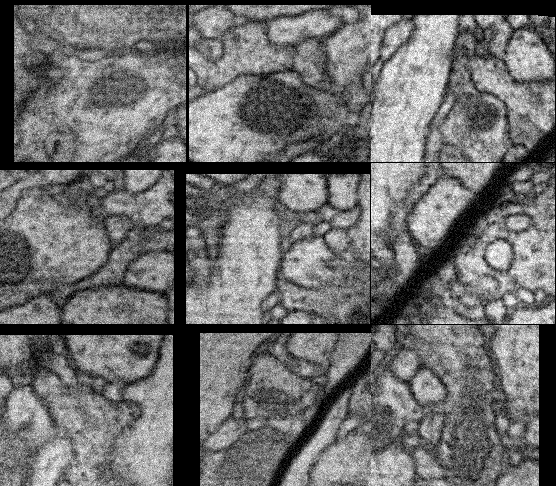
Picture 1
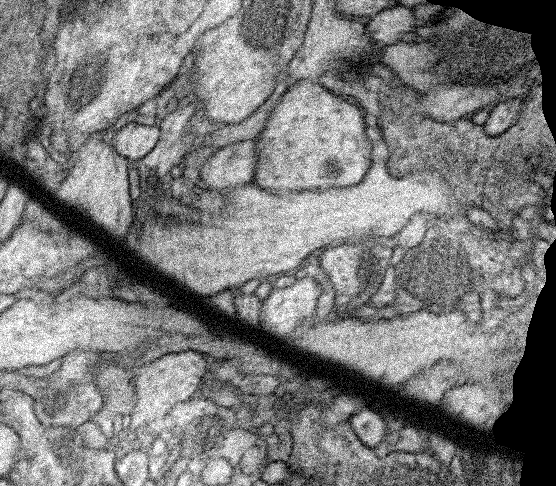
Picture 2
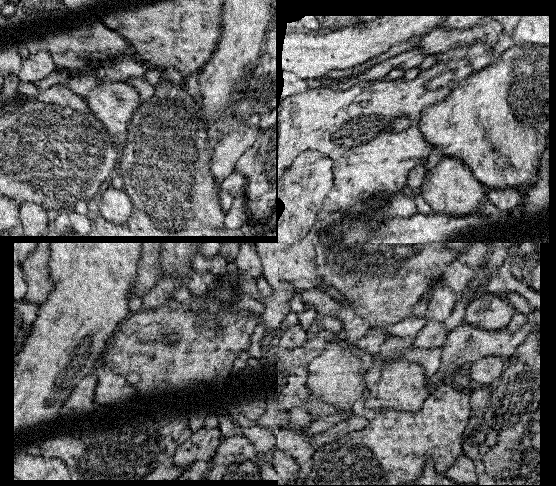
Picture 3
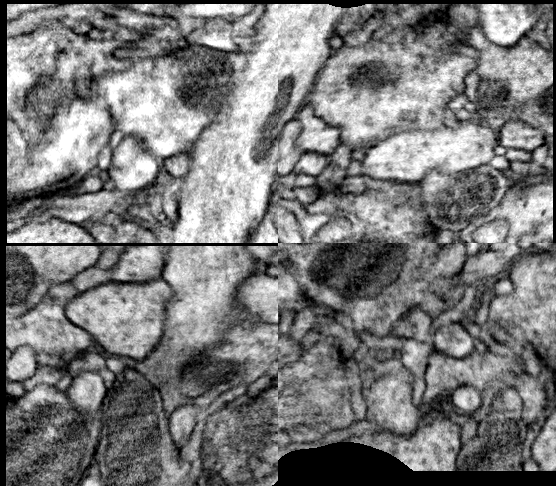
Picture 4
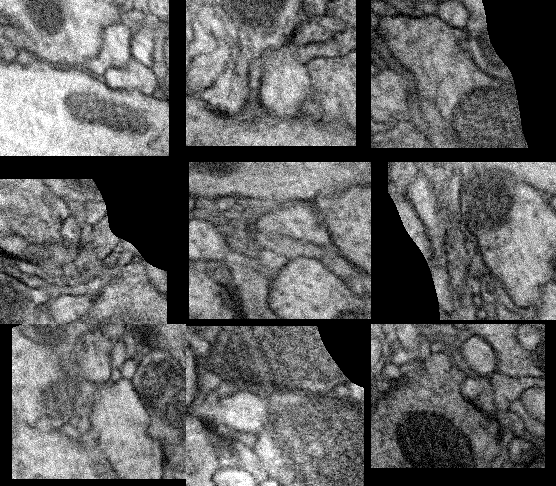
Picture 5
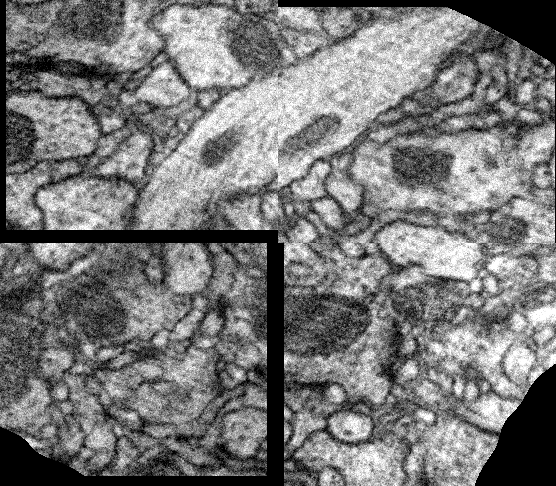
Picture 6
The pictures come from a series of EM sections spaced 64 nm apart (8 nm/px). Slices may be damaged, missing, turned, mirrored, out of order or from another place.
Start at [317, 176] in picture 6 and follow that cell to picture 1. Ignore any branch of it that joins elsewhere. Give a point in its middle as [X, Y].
[301, 189]

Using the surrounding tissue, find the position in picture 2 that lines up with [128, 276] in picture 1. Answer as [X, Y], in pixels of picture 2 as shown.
[241, 147]

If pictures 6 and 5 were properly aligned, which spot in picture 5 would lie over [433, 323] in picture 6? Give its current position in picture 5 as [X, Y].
[182, 372]

